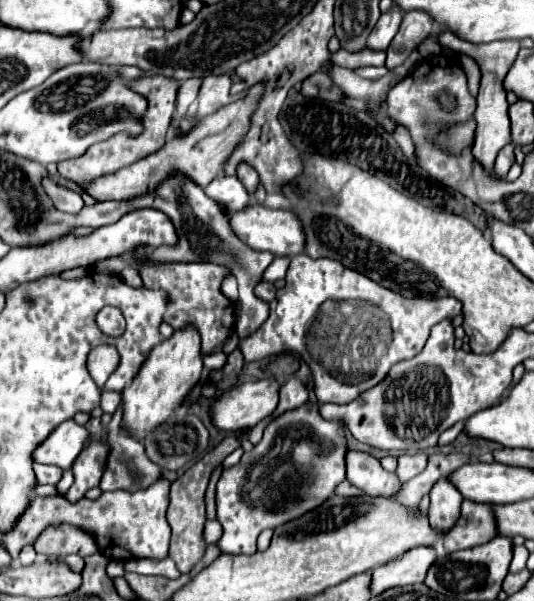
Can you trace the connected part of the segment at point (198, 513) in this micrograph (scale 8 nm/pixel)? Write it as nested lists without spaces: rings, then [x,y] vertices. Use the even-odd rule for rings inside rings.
[[[236,438],[222,440],[210,454],[206,454],[200,462],[196,462],[192,468],[188,468],[184,474],[180,474],[172,486],[170,486],[170,506],[168,506],[168,524],[172,528],[172,540],[170,540],[170,552],[168,556],[176,562],[176,568],[182,574],[188,574],[204,556],[206,552],[206,540],[204,540],[204,524],[206,524],[206,510],[204,510],[204,492],[210,480],[210,472],[214,466],[218,466],[230,452],[234,452],[240,446]]]

